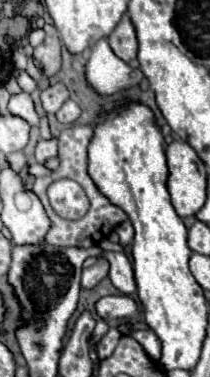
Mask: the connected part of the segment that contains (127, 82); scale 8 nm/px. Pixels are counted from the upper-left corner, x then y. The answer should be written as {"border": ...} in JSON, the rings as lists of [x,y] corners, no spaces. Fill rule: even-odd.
{"border":[[[103,38],[89,52],[89,60],[85,64],[85,80],[99,96],[113,96],[121,90],[137,86],[143,80],[143,72],[117,58]]]}

